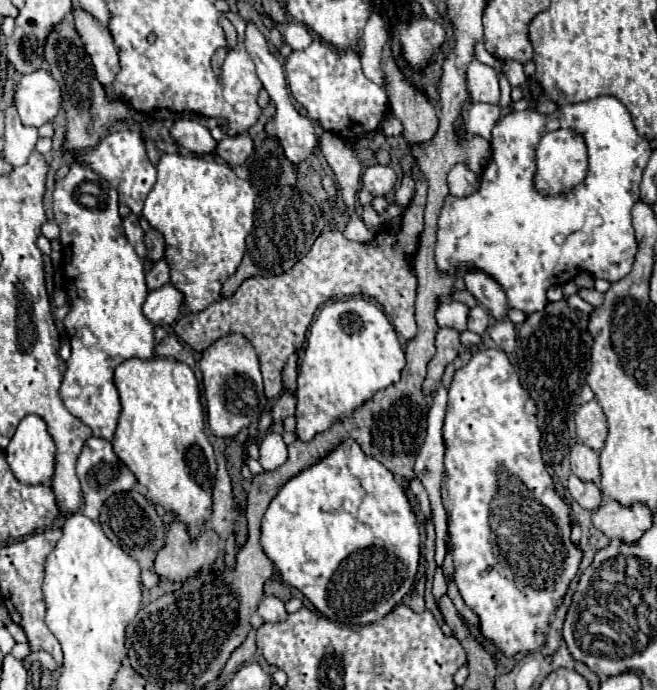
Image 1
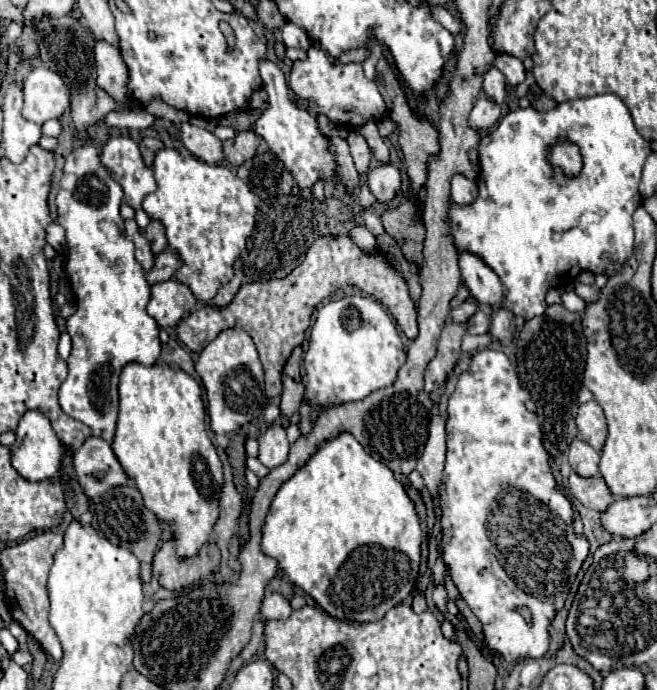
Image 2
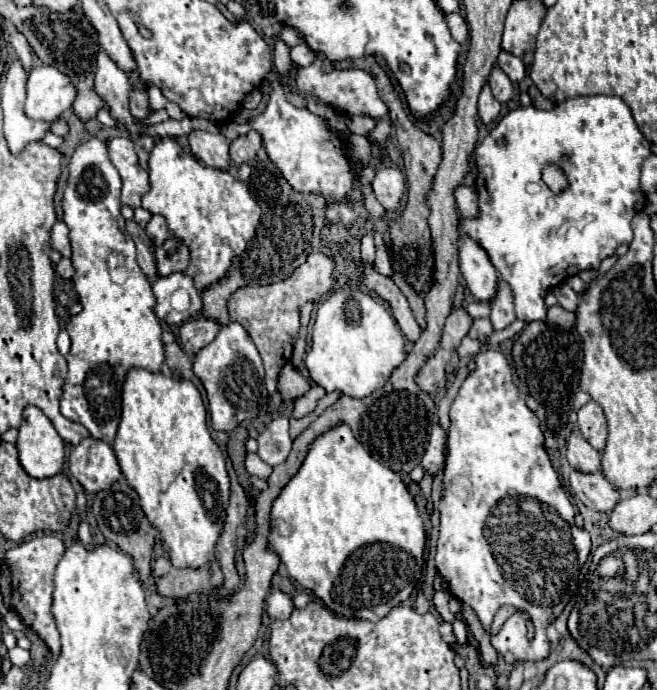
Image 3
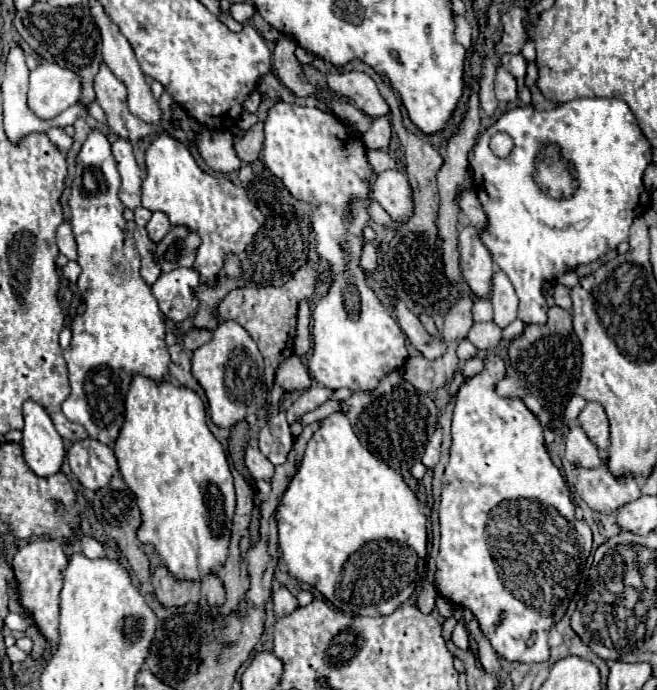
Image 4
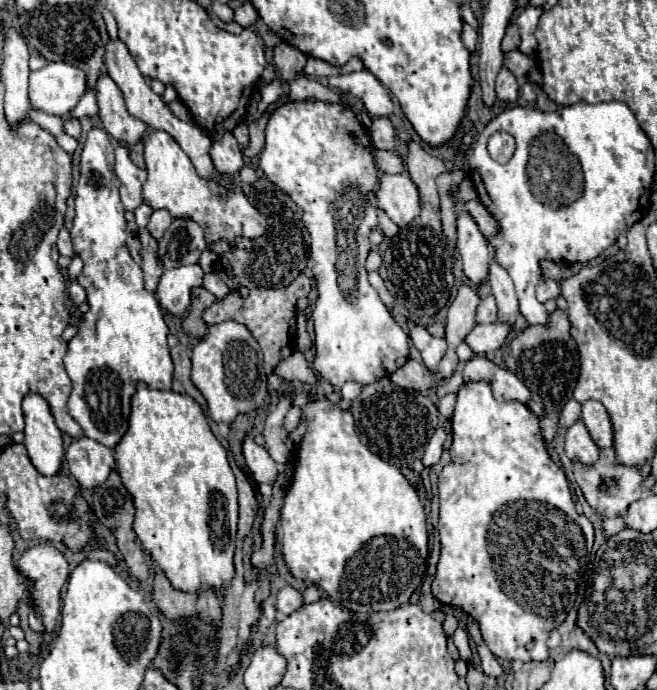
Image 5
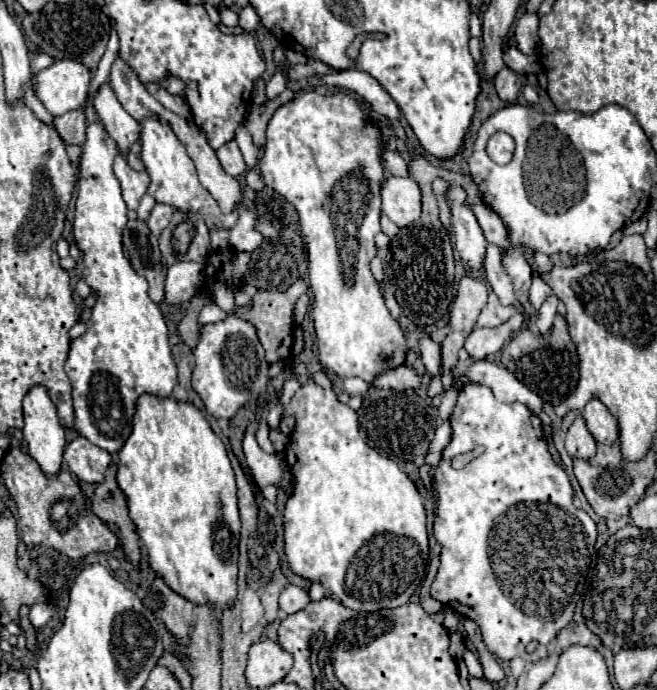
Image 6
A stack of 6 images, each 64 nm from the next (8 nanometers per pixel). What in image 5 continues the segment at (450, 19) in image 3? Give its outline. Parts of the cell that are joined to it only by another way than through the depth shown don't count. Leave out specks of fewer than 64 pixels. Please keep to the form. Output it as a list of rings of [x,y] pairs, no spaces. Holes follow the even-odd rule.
[[[464,22],[464,28],[462,28],[462,42],[464,42],[464,46],[470,50],[470,52],[474,52],[476,50],[476,40],[478,40],[478,32],[476,32],[476,28],[472,28],[470,24],[466,24]]]

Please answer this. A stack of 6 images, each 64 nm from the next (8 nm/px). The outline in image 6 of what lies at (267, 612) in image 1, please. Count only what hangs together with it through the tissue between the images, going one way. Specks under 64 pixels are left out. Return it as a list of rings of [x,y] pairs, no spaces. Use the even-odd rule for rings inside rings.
[[[288,584],[280,594],[280,610],[284,610],[286,614],[294,614],[294,612],[302,610],[308,602],[310,602],[308,592],[304,592],[302,588],[292,586],[292,584]]]

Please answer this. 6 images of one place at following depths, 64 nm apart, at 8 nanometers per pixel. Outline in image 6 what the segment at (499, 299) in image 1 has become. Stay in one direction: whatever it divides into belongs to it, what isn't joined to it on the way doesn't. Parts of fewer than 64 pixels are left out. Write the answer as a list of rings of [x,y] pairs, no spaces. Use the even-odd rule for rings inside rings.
[[[458,186],[448,190],[448,202],[452,208],[452,236],[456,242],[456,250],[462,258],[462,262],[468,266],[468,270],[476,272],[482,268],[484,254],[488,242],[484,240],[482,228],[478,226],[478,220],[470,206],[466,206],[466,192]]]

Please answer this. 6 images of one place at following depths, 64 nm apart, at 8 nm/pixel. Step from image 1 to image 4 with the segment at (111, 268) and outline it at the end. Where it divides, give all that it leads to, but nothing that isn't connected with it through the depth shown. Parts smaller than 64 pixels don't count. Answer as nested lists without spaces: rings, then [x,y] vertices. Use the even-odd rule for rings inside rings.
[[[90,132],[76,156],[76,174],[72,190],[68,196],[70,206],[70,226],[78,244],[78,264],[82,268],[78,276],[78,290],[86,304],[86,312],[76,316],[70,330],[72,342],[64,350],[64,360],[68,364],[70,376],[70,394],[62,402],[62,414],[86,428],[90,438],[100,440],[102,444],[112,446],[124,424],[124,396],[132,382],[132,376],[144,374],[152,380],[164,380],[170,364],[168,346],[164,342],[164,320],[158,308],[158,302],[150,286],[140,276],[140,258],[136,250],[122,248],[126,240],[126,220],[122,216],[124,204],[118,198],[120,174],[116,162],[112,160],[110,142],[102,132]]]

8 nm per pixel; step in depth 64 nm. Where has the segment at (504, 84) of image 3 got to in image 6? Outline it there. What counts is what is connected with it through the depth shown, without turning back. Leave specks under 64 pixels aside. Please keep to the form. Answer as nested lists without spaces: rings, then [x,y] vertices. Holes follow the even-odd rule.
[[[502,68],[502,70],[496,74],[494,86],[496,86],[496,92],[498,92],[500,100],[510,102],[510,104],[516,102],[518,94],[520,94],[520,90],[522,90],[522,84],[520,84],[516,72],[512,72],[510,68]]]

